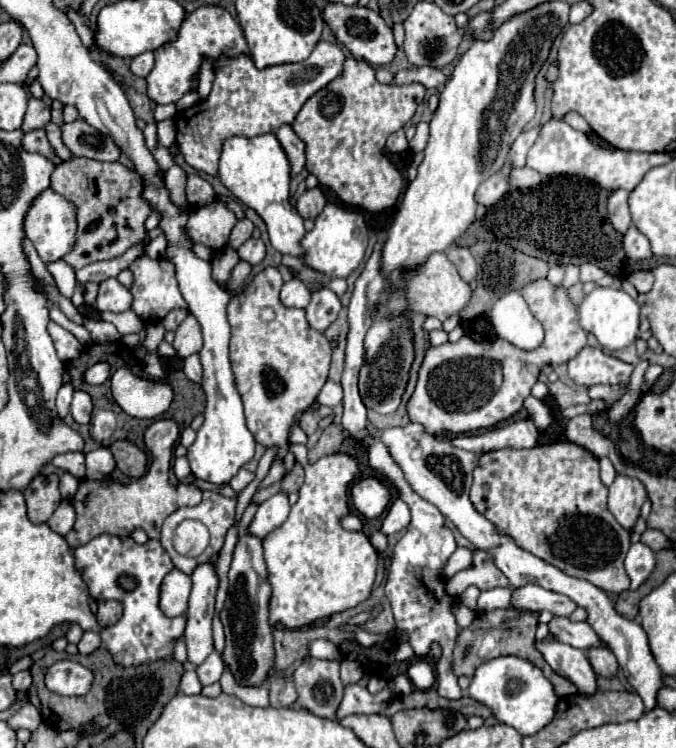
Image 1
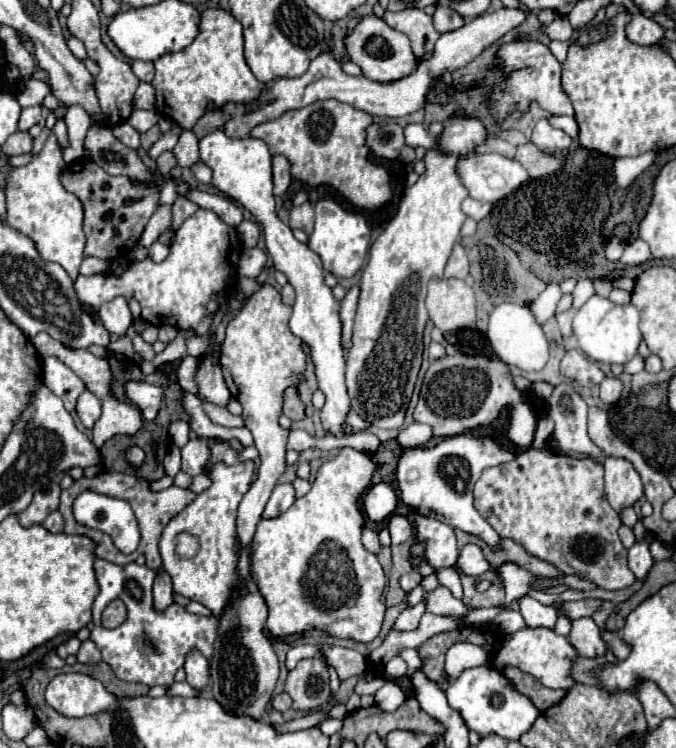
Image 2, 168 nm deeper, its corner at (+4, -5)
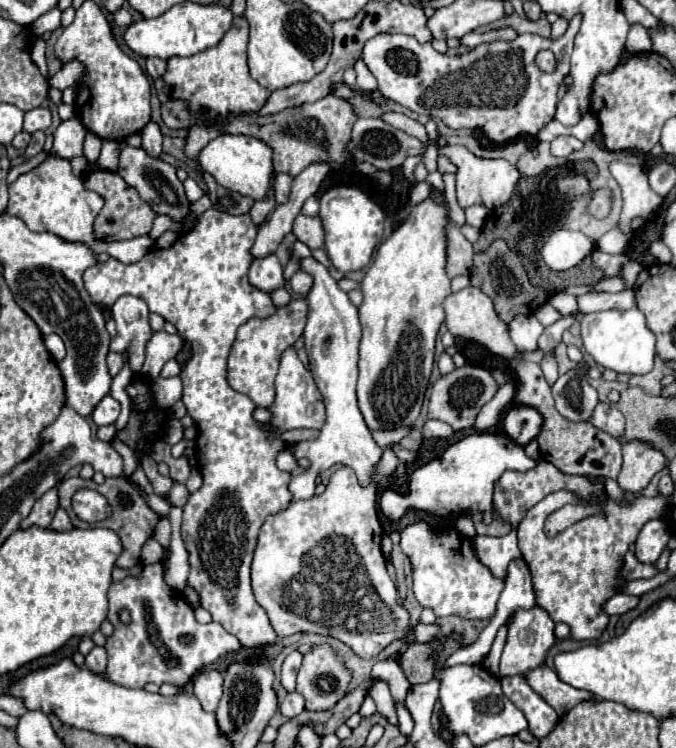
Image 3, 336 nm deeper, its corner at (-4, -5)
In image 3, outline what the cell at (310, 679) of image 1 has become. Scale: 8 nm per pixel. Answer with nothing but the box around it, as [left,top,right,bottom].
[296,645,350,711]

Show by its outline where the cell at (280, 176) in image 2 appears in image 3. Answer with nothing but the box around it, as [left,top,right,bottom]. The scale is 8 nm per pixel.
[274,173,292,203]

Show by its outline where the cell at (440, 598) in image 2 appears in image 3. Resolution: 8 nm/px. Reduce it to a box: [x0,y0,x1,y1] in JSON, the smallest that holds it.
[400,523,504,619]

